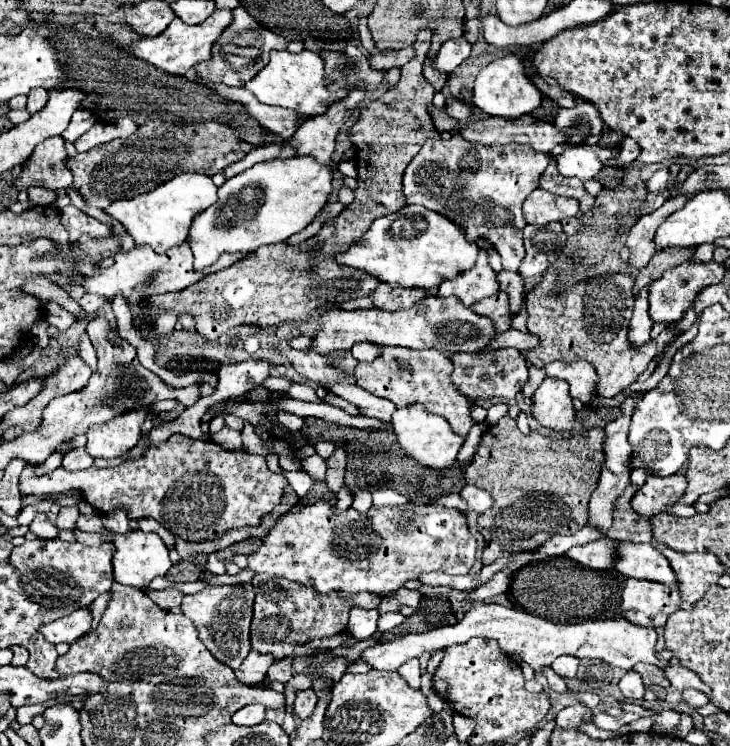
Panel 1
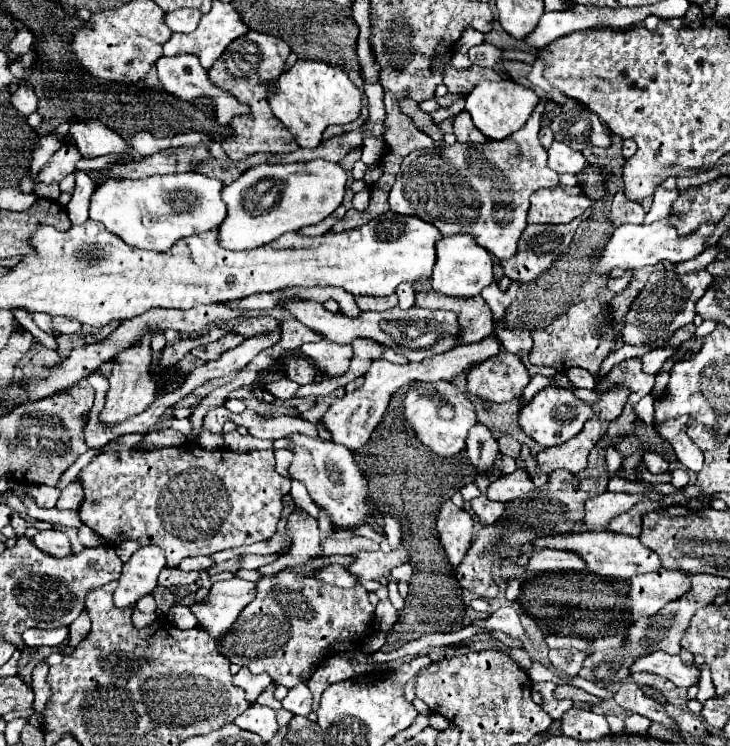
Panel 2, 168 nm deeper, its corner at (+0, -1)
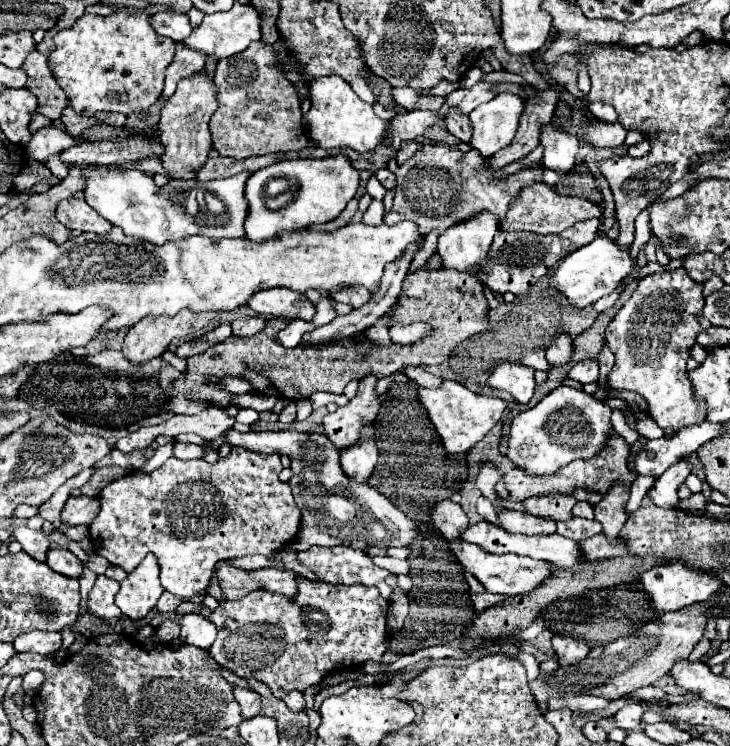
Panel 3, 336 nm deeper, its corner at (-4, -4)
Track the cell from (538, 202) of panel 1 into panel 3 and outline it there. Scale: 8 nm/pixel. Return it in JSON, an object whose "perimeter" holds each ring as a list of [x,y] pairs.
{"perimeter":[[[534,184],[526,190],[522,190],[520,200],[514,200],[514,204],[510,204],[508,216],[500,224],[500,228],[508,230],[508,232],[528,230],[528,232],[536,232],[536,234],[550,234],[550,232],[562,232],[562,230],[574,226],[576,222],[582,222],[588,218],[598,218],[598,216],[602,216],[598,204],[594,204],[586,198],[558,194],[554,188],[550,188],[546,184]]]}

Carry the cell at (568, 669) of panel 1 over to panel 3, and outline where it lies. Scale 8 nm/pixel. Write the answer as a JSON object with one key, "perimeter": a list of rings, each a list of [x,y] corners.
{"perimeter":[[[554,636],[552,638],[552,646],[558,654],[558,664],[562,668],[570,666],[570,664],[578,664],[580,660],[586,658],[588,654],[588,644],[580,638],[568,638],[568,636]]]}

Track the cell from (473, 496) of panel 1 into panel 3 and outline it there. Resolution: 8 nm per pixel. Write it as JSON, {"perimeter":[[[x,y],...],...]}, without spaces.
{"perimeter":[[[498,510],[498,522],[500,528],[506,532],[520,532],[520,534],[554,534],[556,522],[544,520],[538,516],[532,516],[528,512],[516,512],[516,510]]]}

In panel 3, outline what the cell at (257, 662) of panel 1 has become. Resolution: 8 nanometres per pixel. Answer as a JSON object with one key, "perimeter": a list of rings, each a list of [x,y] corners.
{"perimeter":[[[234,688],[234,698],[240,704],[242,710],[242,718],[254,718],[256,714],[260,714],[260,694],[254,688]]]}

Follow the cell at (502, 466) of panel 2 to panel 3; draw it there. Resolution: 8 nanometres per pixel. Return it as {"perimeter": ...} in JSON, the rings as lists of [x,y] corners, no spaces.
{"perimeter":[[[488,462],[480,469],[478,478],[476,480],[476,487],[481,490],[484,496],[492,500],[492,504],[494,504],[496,511],[504,508],[496,500],[495,491],[495,485],[501,478],[502,476],[497,472],[494,465]]]}

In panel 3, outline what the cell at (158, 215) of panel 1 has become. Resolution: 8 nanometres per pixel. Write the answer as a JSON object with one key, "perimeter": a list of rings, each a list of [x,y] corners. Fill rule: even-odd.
{"perimeter":[[[80,164],[86,176],[84,196],[86,202],[112,226],[120,226],[126,236],[146,240],[150,244],[162,246],[168,240],[178,240],[186,236],[208,236],[208,238],[240,238],[242,220],[246,218],[244,184],[250,174],[236,174],[224,180],[170,180],[166,186],[156,186],[152,176],[138,170],[120,170],[112,166],[88,166]],[[212,200],[220,202],[222,208],[210,208]]]}

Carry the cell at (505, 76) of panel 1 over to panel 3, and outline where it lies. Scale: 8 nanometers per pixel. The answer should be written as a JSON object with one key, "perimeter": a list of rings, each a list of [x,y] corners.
{"perimeter":[[[500,92],[490,102],[476,106],[470,112],[474,128],[472,148],[482,156],[492,156],[506,148],[516,136],[518,120],[524,110],[526,102],[512,92]]]}

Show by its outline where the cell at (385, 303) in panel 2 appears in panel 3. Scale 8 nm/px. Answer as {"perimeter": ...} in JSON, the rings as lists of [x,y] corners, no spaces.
{"perimeter":[[[344,288],[342,292],[332,292],[330,294],[334,300],[338,302],[346,302],[352,308],[360,308],[370,300],[370,292],[366,292],[366,288]]]}

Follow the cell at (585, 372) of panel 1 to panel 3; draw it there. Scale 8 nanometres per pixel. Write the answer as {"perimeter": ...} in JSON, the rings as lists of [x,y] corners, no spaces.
{"perimeter":[[[596,360],[578,362],[578,364],[568,372],[568,376],[570,376],[572,380],[582,382],[582,384],[596,382],[596,380],[598,380],[598,362],[596,362]]]}

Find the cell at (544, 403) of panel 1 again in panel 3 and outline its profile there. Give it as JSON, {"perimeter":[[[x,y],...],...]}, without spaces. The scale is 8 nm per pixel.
{"perimeter":[[[560,386],[534,408],[520,412],[512,420],[506,456],[518,468],[536,476],[552,474],[576,458],[590,458],[606,442],[612,428],[610,412],[610,406],[594,400],[590,394],[570,386]]]}

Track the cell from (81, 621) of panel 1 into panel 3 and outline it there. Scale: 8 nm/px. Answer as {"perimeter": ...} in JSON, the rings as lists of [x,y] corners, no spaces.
{"perimeter":[[[26,632],[22,636],[16,636],[14,648],[16,652],[36,652],[42,656],[52,656],[58,652],[60,642],[60,632]]]}

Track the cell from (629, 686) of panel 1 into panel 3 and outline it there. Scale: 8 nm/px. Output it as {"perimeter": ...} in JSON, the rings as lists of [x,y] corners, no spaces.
{"perimeter":[[[628,702],[624,708],[620,708],[616,712],[616,726],[622,730],[634,730],[640,726],[642,716],[646,712],[646,704],[644,702]]]}

